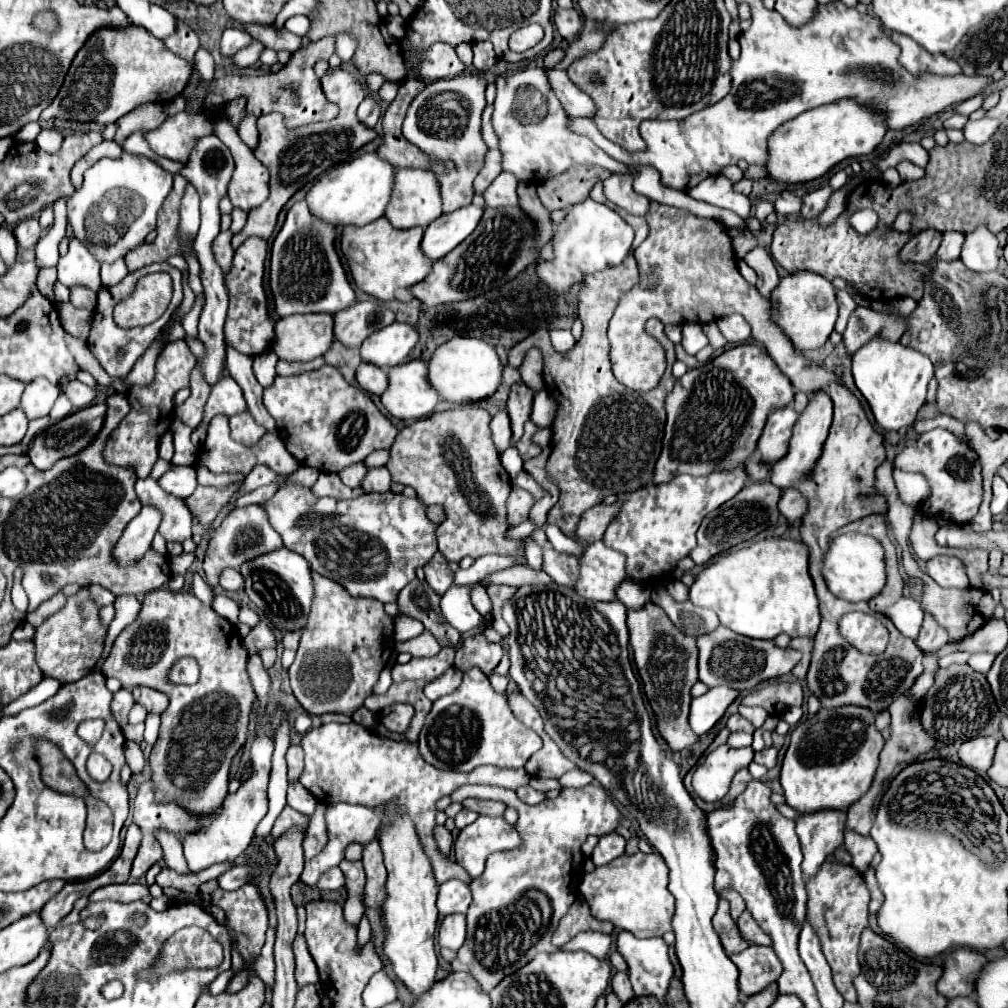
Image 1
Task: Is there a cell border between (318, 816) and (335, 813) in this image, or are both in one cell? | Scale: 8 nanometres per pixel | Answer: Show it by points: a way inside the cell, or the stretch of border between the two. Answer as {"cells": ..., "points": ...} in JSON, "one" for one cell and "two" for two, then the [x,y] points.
{"cells":"two","points":[[305,861],[310,861],[314,856],[321,854],[322,850],[325,850],[325,847],[328,845],[329,836],[325,821],[327,805]]}

